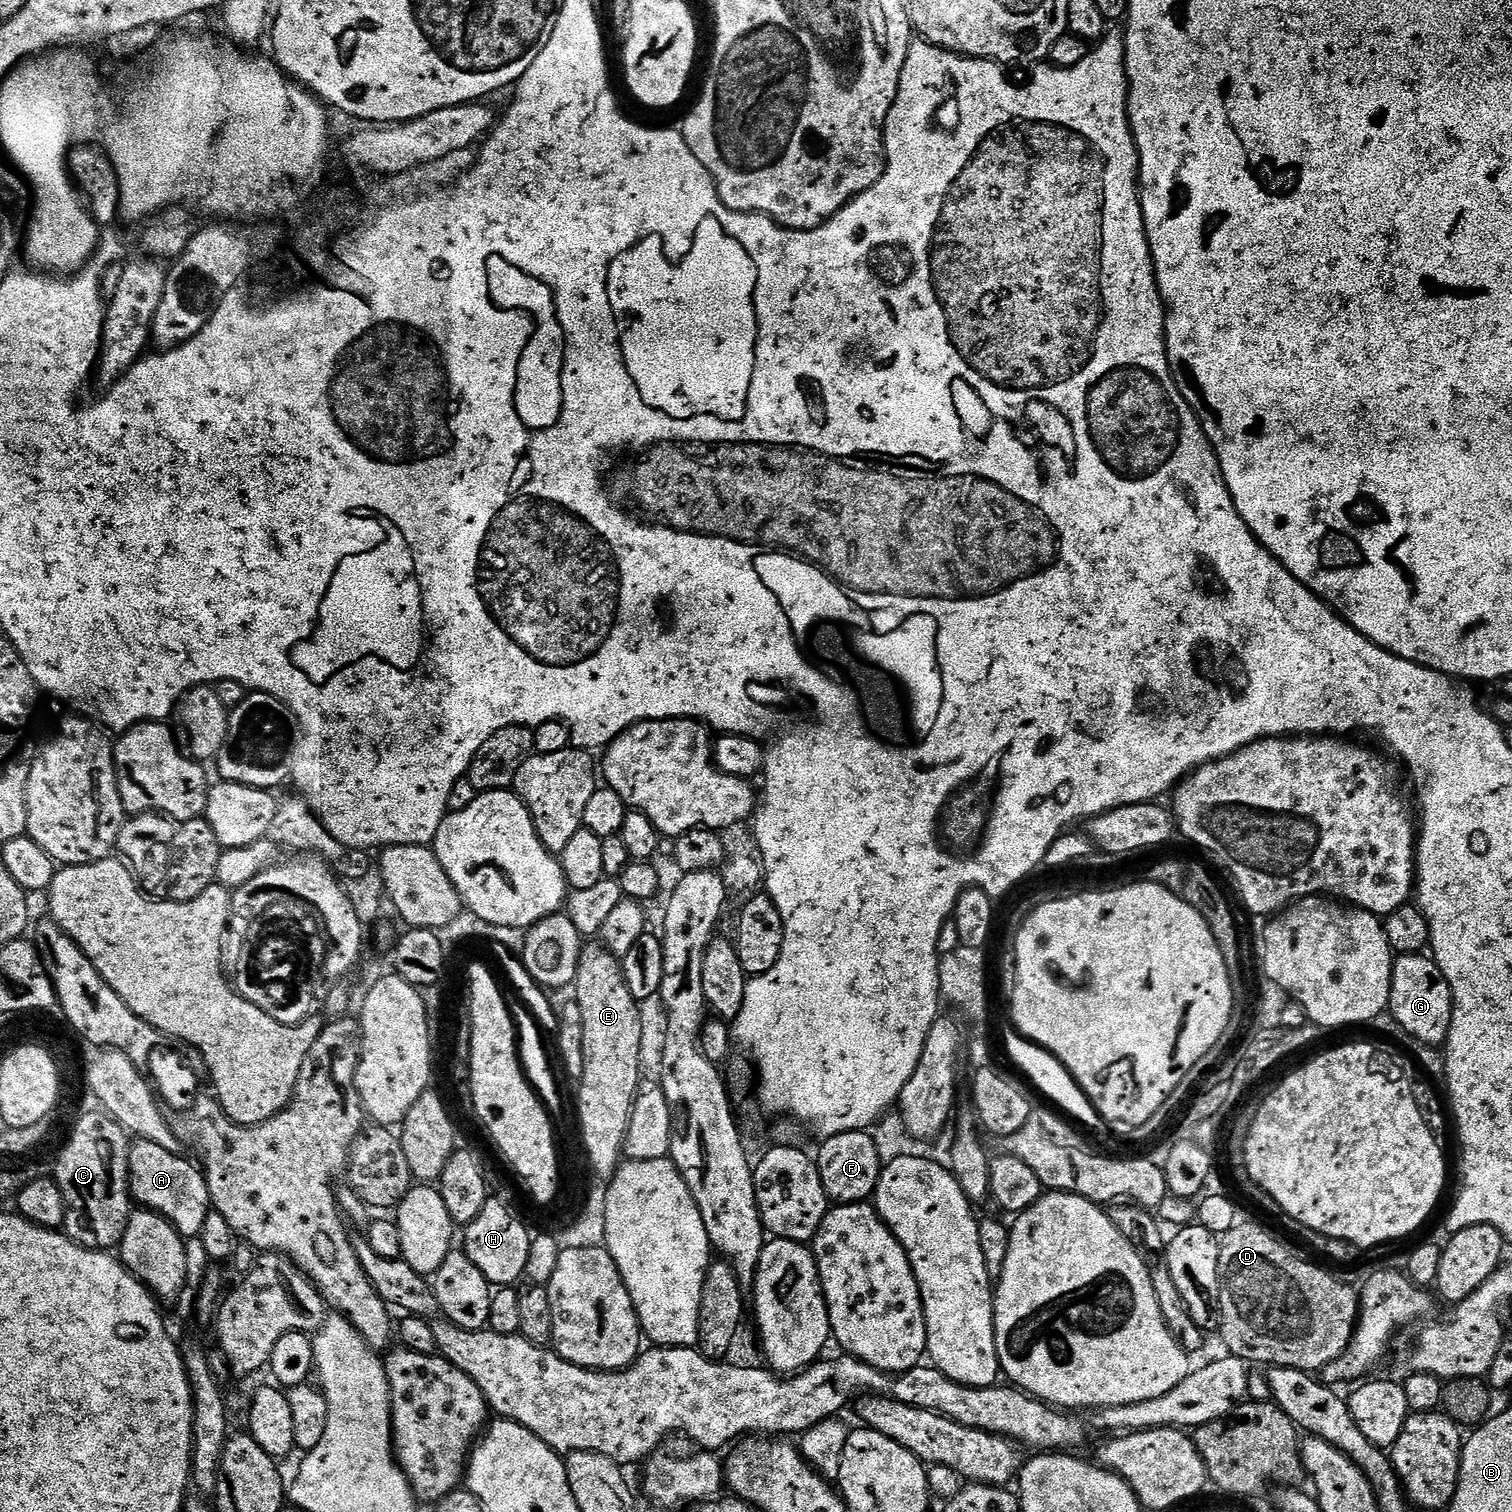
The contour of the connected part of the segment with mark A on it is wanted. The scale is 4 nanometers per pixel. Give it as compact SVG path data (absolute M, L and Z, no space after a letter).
M137 1139L129 1147L126 1179L130 1196L137 1205L152 1209L166 1217L186 1238L197 1236L205 1229L204 1222L210 1212L208 1184L203 1171L195 1163L183 1160L180 1154L166 1150L153 1141Z

